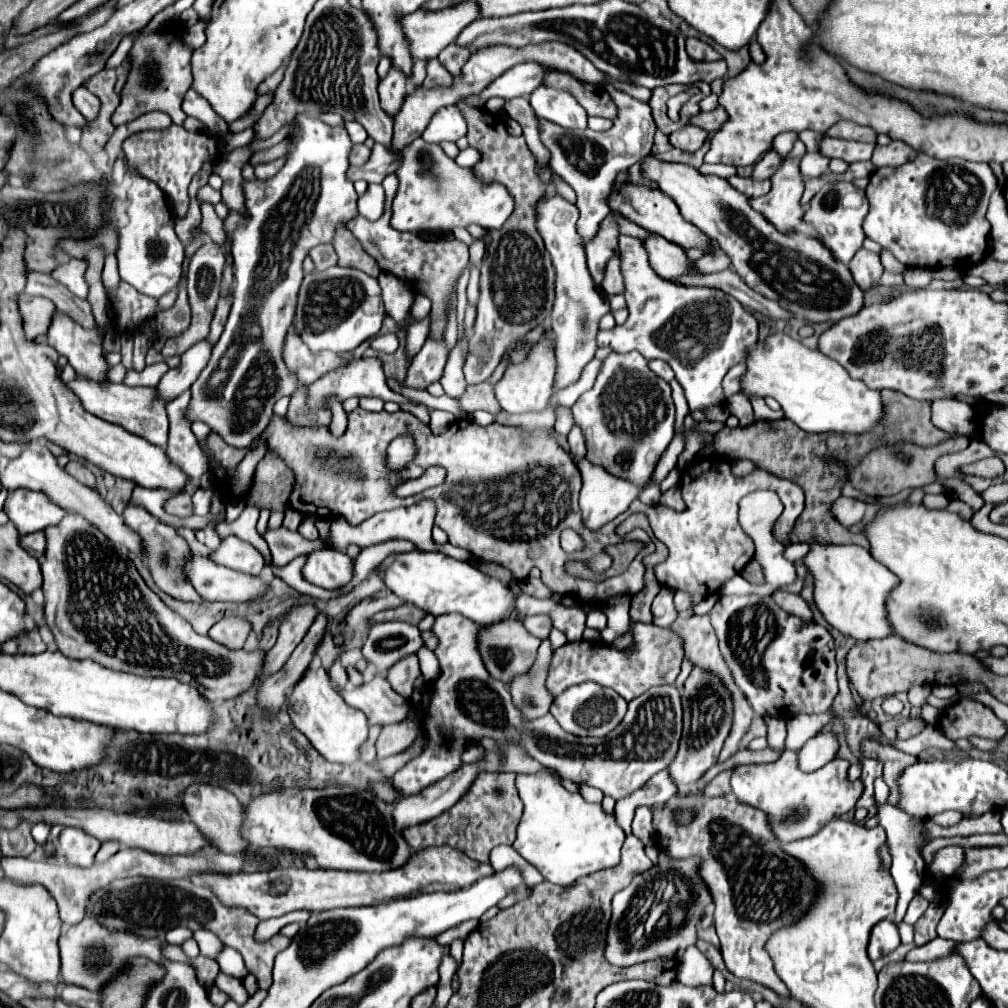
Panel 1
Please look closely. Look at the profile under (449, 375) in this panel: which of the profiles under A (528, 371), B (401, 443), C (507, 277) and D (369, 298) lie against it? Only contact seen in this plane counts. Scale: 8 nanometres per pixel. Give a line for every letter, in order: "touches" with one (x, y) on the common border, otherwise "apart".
A: apart
B: apart
C: touches (464, 374)
D: apart

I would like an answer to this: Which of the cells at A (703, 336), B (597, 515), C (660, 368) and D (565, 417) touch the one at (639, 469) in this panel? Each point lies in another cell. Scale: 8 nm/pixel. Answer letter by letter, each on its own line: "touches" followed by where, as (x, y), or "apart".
A: touches (632, 351)
B: touches (611, 473)
C: touches (656, 374)
D: touches (572, 415)

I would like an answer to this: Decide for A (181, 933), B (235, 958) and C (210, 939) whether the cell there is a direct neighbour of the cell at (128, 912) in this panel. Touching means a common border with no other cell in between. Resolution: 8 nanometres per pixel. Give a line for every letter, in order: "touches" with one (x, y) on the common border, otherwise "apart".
A: touches (180, 926)
B: touches (239, 954)
C: touches (211, 932)

